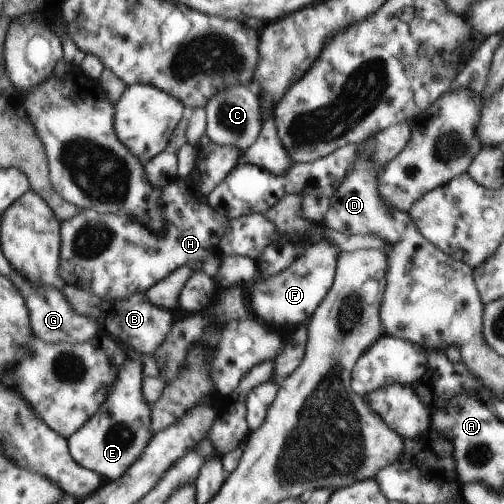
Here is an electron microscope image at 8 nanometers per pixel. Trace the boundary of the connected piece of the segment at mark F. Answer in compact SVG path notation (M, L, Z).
M322 238L318 244L310 246L300 258L296 258L296 262L285 268L284 272L278 272L270 278L257 276L254 282L244 286L251 297L254 316L280 330L287 328L289 324L307 324L332 286L338 256L338 248L328 238Z

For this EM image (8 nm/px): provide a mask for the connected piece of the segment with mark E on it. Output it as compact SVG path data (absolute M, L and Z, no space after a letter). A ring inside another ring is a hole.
M141 358L126 360L105 406L68 440L69 452L77 464L106 476L109 481L120 479L144 454L155 435L153 408L146 400L142 369Z

